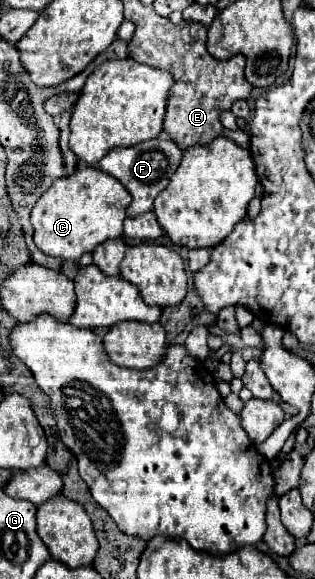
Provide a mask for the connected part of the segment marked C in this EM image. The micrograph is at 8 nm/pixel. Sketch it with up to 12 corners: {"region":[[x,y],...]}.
{"region":[[97,166],[31,210],[39,250],[79,260],[121,238],[131,194]]}

